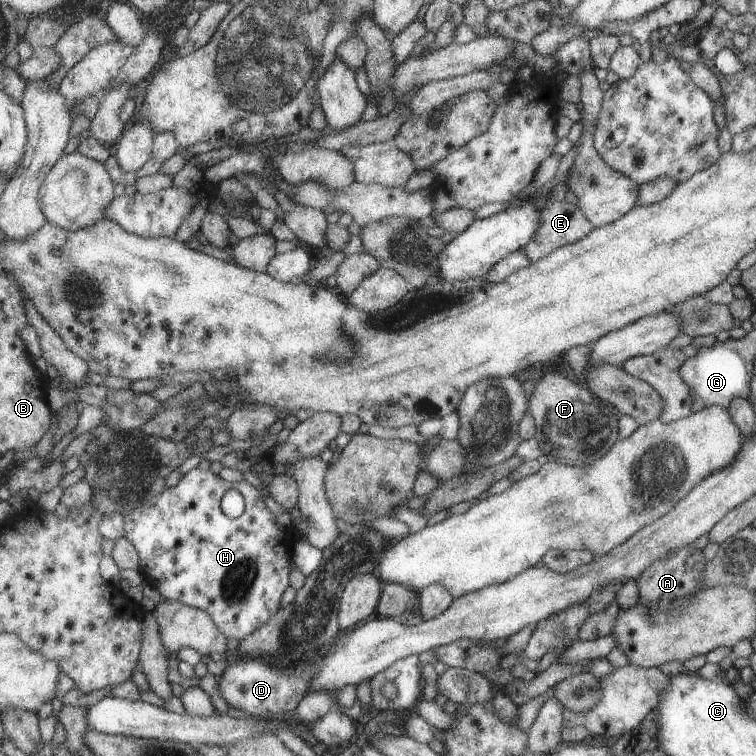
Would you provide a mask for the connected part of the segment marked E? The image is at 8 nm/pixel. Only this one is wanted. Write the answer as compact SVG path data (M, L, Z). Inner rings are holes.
M547 196L544 201L546 204L540 213L540 226L521 248L530 261L536 261L560 246L578 241L594 228L577 205L557 201L552 196Z

